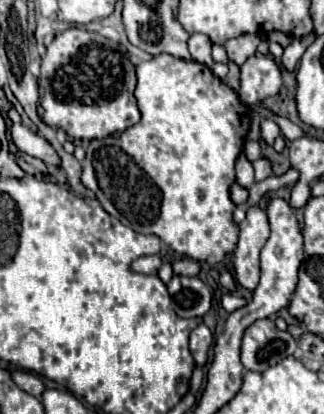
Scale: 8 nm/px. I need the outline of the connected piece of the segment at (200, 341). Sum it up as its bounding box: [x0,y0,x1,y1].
[190,323,212,367]

